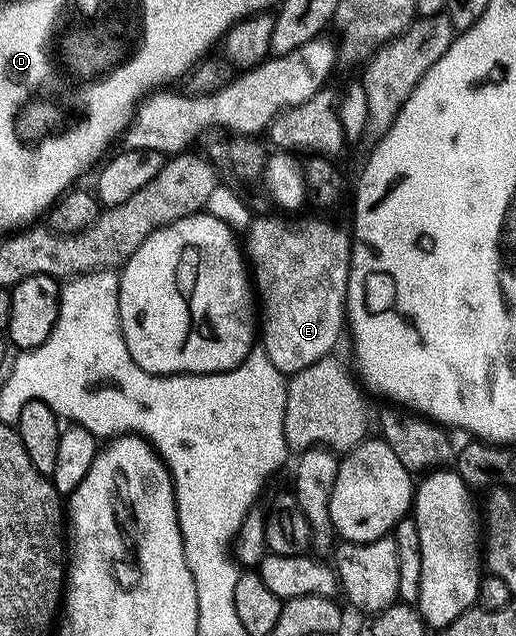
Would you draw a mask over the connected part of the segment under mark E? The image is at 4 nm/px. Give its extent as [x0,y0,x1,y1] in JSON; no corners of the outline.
[245,215,351,377]

